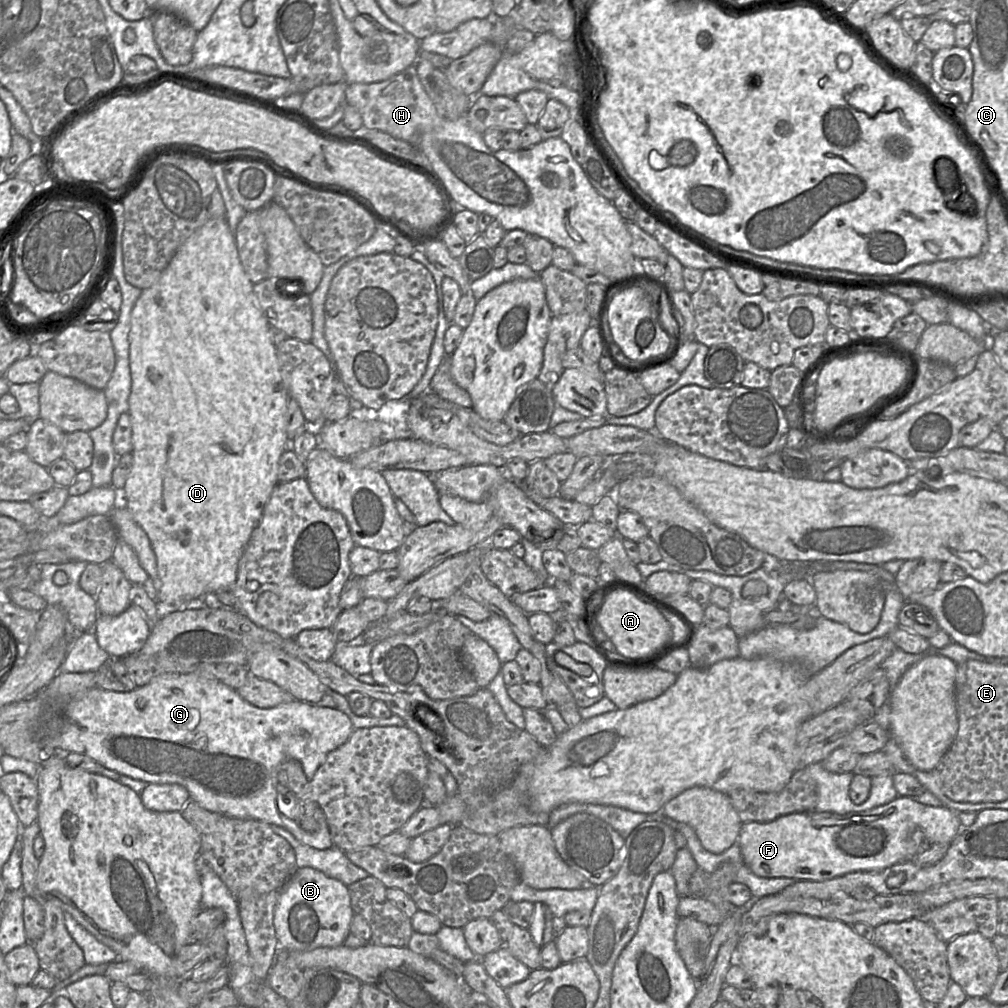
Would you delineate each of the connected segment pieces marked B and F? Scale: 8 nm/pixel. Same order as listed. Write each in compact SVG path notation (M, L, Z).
M298 868L280 891L274 911L278 950L308 951L342 945L351 933L354 914L345 884L315 868Z
M897 796L891 802L878 806L862 812L850 812L845 815L840 815L831 812L817 812L817 811L806 811L799 813L792 813L785 816L781 816L771 822L747 822L742 823L738 842L741 849L741 855L744 864L758 877L762 878L792 878L796 881L826 881L836 877L843 876L848 873L858 871L879 871L885 868L891 867L895 864L913 860L914 857L922 851L927 850L934 844L947 843L951 844L955 837L959 834L962 829L962 825L958 818L958 813L947 807L933 807L924 805L920 802L913 800L906 796Z

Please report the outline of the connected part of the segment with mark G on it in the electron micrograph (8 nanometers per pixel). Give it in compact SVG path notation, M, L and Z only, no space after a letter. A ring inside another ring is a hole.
M195 672L192 673L163 673L154 677L148 684L135 687L135 689L127 692L114 692L103 690L96 686L75 697L73 697L65 706L63 711L63 719L61 723L57 722L54 729L50 731L50 746L55 749L62 749L67 752L82 753L107 769L114 770L120 775L126 775L131 778L154 784L180 784L185 787L190 795L190 800L195 801L204 809L223 814L225 816L241 819L241 820L257 820L276 825L290 832L301 843L319 850L326 850L334 846L331 839L330 830L326 820L326 816L320 808L316 809L315 819L319 823L319 830L315 833L309 833L291 819L280 812L278 801L284 801L284 780L285 771L281 769L281 765L287 760L297 760L302 765L307 780L312 780L318 768L325 762L329 753L343 745L354 731L354 726L350 718L338 709L331 709L315 704L309 704L301 701L292 701L280 706L261 709L246 700L244 700L237 690L225 685L224 683Z

